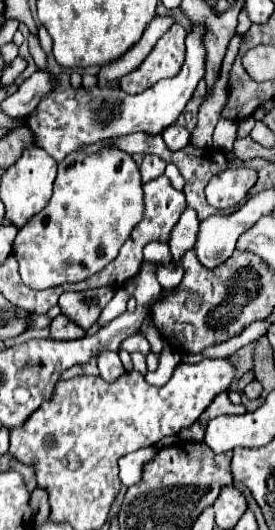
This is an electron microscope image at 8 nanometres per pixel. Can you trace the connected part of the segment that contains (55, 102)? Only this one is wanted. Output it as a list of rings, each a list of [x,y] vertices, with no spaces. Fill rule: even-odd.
[[[192,27],[192,33],[186,37],[186,61],[184,61],[180,75],[176,75],[174,79],[158,81],[154,87],[146,89],[140,95],[128,95],[120,87],[112,89],[112,87],[102,87],[102,85],[96,85],[92,89],[84,89],[84,87],[74,89],[70,85],[70,73],[58,73],[52,79],[52,91],[38,103],[38,107],[30,115],[20,119],[20,123],[32,131],[34,143],[38,147],[42,147],[50,157],[54,157],[58,163],[68,153],[78,151],[84,145],[92,145],[92,143],[98,143],[98,141],[110,141],[110,139],[130,135],[130,133],[138,133],[138,131],[148,133],[148,135],[162,135],[162,131],[168,125],[172,125],[178,119],[178,115],[184,111],[184,107],[186,107],[188,99],[192,97],[198,81],[204,77],[204,57],[206,57],[206,51],[204,51],[204,45],[202,45],[202,27]]]

